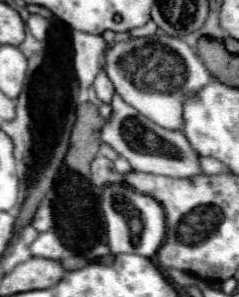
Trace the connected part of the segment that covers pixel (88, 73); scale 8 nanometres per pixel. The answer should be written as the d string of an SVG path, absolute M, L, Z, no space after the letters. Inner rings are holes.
M72 32L74 44L74 68L82 88L90 88L96 74L100 72L100 58L106 48L102 36L86 34L86 32Z

